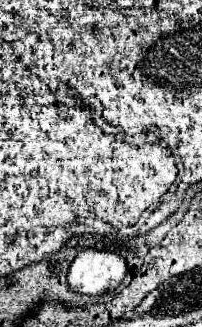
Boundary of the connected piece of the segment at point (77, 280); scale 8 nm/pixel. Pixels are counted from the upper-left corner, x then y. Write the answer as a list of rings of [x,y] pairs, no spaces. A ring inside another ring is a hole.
[[[83,248],[73,260],[67,280],[71,290],[99,296],[117,288],[127,274],[127,260],[105,248]]]

